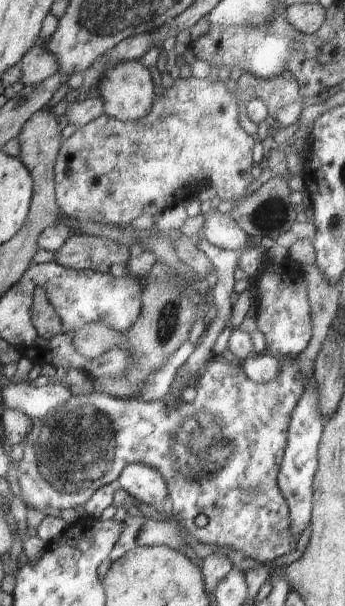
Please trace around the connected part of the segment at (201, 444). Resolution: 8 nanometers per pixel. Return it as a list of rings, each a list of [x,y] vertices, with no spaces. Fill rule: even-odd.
[[[214,358],[206,367],[204,375],[197,380],[197,384],[183,390],[180,395],[182,399],[180,397],[172,398],[169,393],[161,401],[150,402],[142,402],[134,398],[114,398],[97,392],[90,393],[90,395],[72,395],[67,403],[52,409],[45,417],[35,418],[31,421],[31,429],[24,441],[24,457],[18,461],[18,469],[16,469],[16,477],[18,477],[20,492],[22,492],[20,493],[20,499],[24,502],[26,508],[37,509],[41,512],[45,512],[49,507],[61,511],[76,508],[85,505],[100,487],[116,482],[124,467],[139,462],[152,467],[162,475],[167,484],[169,497],[172,499],[173,511],[170,515],[177,518],[181,525],[192,534],[192,537],[200,541],[200,543],[226,547],[234,556],[244,555],[246,558],[250,557],[256,560],[258,564],[272,562],[278,557],[282,557],[282,555],[289,554],[295,549],[298,540],[289,531],[289,508],[278,488],[277,478],[287,449],[290,421],[302,395],[305,393],[305,385],[294,358],[282,359],[281,365],[281,375],[278,375],[274,381],[268,384],[258,384],[244,374],[241,364],[232,364],[221,358]],[[198,515],[206,515],[208,518],[208,525],[202,527],[202,529],[196,527],[195,519]]]

